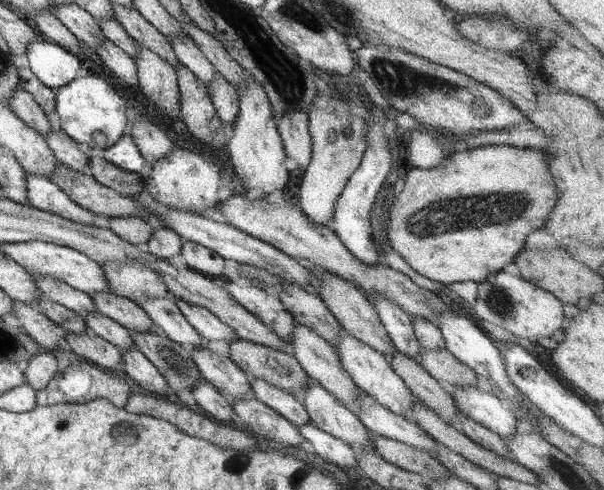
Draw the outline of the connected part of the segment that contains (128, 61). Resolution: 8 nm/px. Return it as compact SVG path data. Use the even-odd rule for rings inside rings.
M103 38L99 44L97 44L96 52L101 57L103 63L109 67L112 73L115 73L119 79L123 79L125 83L130 86L137 85L139 87L139 79L137 79L137 63L135 60L111 42L107 38Z

